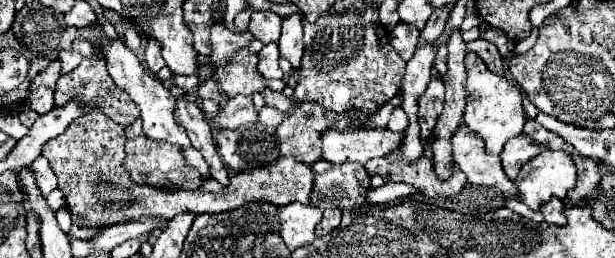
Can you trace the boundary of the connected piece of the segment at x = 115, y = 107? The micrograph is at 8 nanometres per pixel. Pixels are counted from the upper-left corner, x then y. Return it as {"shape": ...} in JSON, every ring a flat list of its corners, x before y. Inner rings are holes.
{"shape":[[88,58,82,60,82,64,78,64,76,70,72,70,70,74,62,74,56,82,56,90,54,90,54,104,66,104,70,98,78,96,82,102,90,102,90,104,102,104,108,106,108,116,114,118,114,122,128,126,130,122,134,122,134,118,140,116,138,106,130,100,130,96,120,90,118,86,114,86,114,80,110,78,108,70,106,70,106,62,104,58]]}

